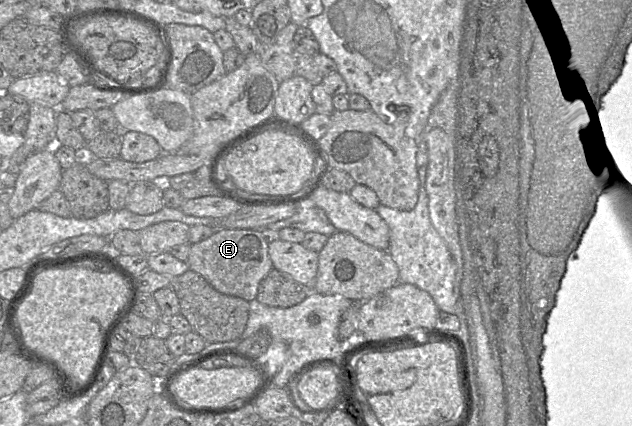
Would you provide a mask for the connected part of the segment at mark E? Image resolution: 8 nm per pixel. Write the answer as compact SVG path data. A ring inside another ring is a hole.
M218 228L207 239L191 244L187 260L188 267L204 277L218 292L240 297L250 302L256 299L259 284L273 269L273 263L268 252L268 244L262 232L255 229Z

